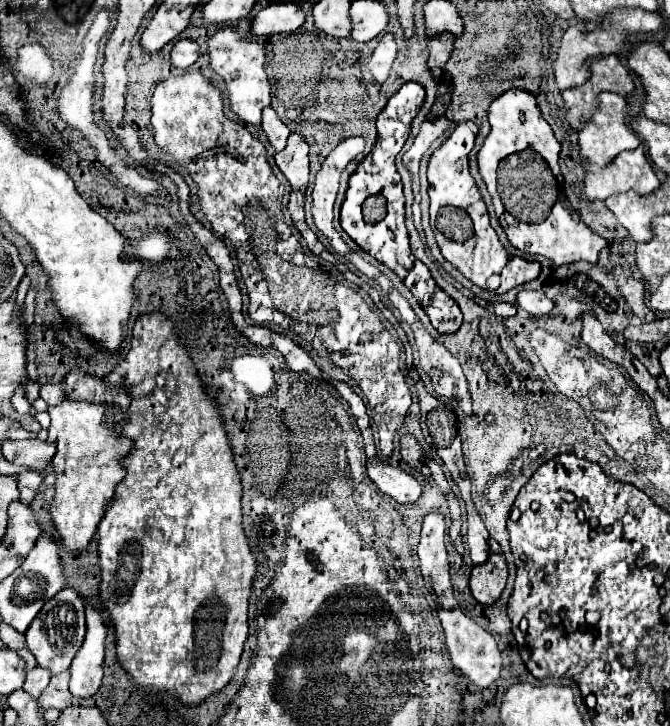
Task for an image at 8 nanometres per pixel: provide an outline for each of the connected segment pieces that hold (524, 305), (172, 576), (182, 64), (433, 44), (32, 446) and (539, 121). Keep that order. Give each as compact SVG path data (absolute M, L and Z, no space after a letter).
M522 290L522 292L518 292L516 306L526 310L532 316L544 316L554 308L552 300L546 298L546 294L542 290Z
M162 312L154 314L142 314L132 330L132 346L122 362L114 366L114 370L104 378L108 384L116 386L122 384L130 390L132 402L128 408L128 422L122 430L122 436L134 440L134 448L124 458L126 476L114 490L114 498L110 500L110 506L106 506L106 514L102 522L98 524L98 554L100 554L100 570L102 570L102 582L100 582L100 596L102 596L102 608L110 612L110 620L116 628L118 638L118 662L124 670L128 670L134 678L134 682L144 690L164 690L172 692L180 698L184 704L200 704L206 696L222 690L230 678L234 676L234 670L238 666L244 640L248 638L248 600L252 594L252 584L256 578L256 556L248 546L248 538L242 530L242 482L238 468L234 464L234 454L224 430L222 414L218 412L214 396L204 386L202 378L198 376L198 370L194 366L194 360L190 358L190 352L184 348L180 334L176 332L176 322L168 318Z
M182 38L174 44L172 52L170 52L170 58L172 58L172 64L176 68L182 68L186 70L188 66L192 66L200 56L200 46L196 40L190 40L190 38Z
M442 34L440 38L432 38L428 44L428 50L430 50L428 66L430 68L444 68L444 64L450 58L452 48L454 48L454 36L452 34Z
M8 440L2 444L2 456L8 462L24 464L32 470L44 470L46 462L54 456L56 446L44 440Z
M510 88L508 92L504 92L502 96L498 96L492 106L490 106L490 134L484 140L484 146L478 152L478 168L480 174L488 174L488 170L498 170L498 162L502 158L506 158L512 152L524 150L524 148L532 148L536 150L546 163L550 166L554 175L561 175L558 164L560 142L554 138L554 132L550 128L550 124L544 120L536 98L522 90L522 88Z

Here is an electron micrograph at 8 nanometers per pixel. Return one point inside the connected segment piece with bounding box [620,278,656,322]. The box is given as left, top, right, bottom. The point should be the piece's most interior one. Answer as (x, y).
(633, 290)

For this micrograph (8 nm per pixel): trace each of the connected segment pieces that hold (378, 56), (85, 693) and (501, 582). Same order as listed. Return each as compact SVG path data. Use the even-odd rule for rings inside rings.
M384 34L380 44L376 46L376 50L372 52L370 56L370 62L368 62L368 68L370 72L374 74L374 78L382 84L386 82L386 78L390 76L390 68L392 68L392 62L396 58L396 40L394 40L394 34Z
M86 598L86 636L70 666L70 692L76 698L90 698L100 688L106 632L102 610L94 608L92 600Z
M490 554L484 564L472 568L470 576L472 596L480 604L494 604L506 586L506 578L508 578L508 568L504 556Z

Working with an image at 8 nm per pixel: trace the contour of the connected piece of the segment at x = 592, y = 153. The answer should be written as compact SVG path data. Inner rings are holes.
M602 92L598 96L600 100L600 108L598 112L584 124L584 128L578 134L578 142L580 142L580 154L584 156L584 168L586 170L602 170L606 168L622 150L632 150L640 144L638 136L624 124L624 120L628 118L628 100L620 94L612 94L612 92Z

